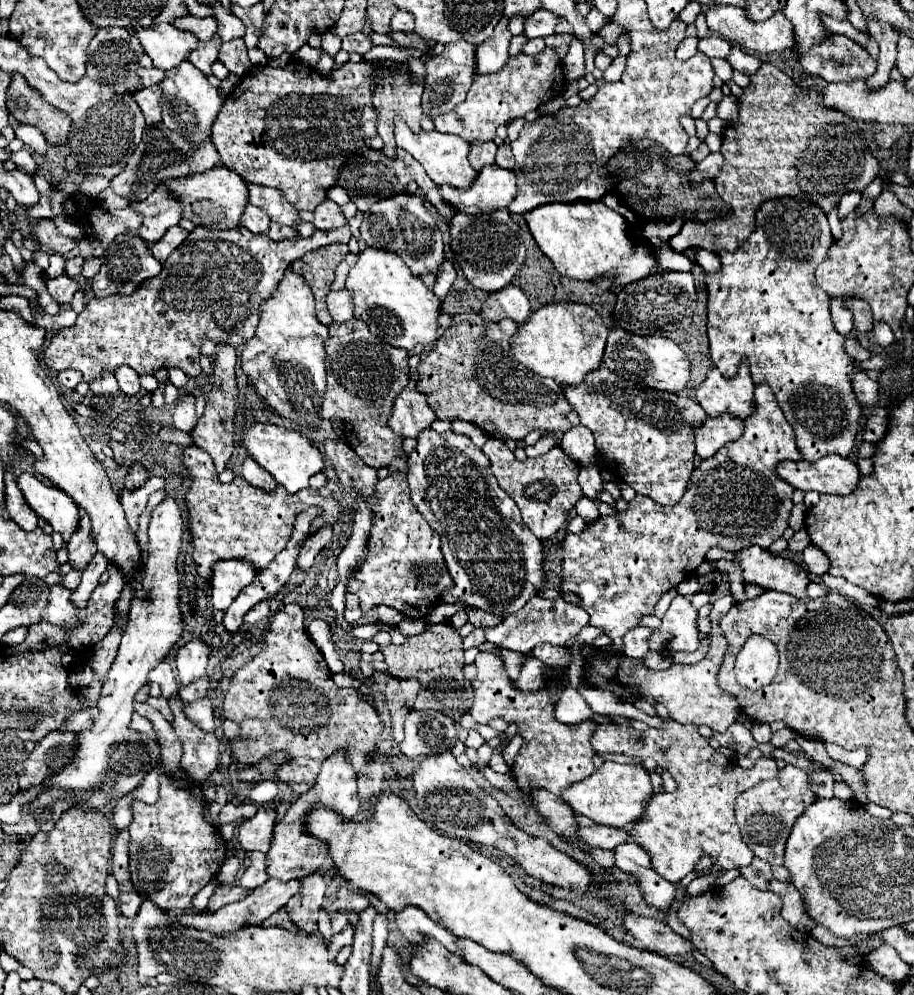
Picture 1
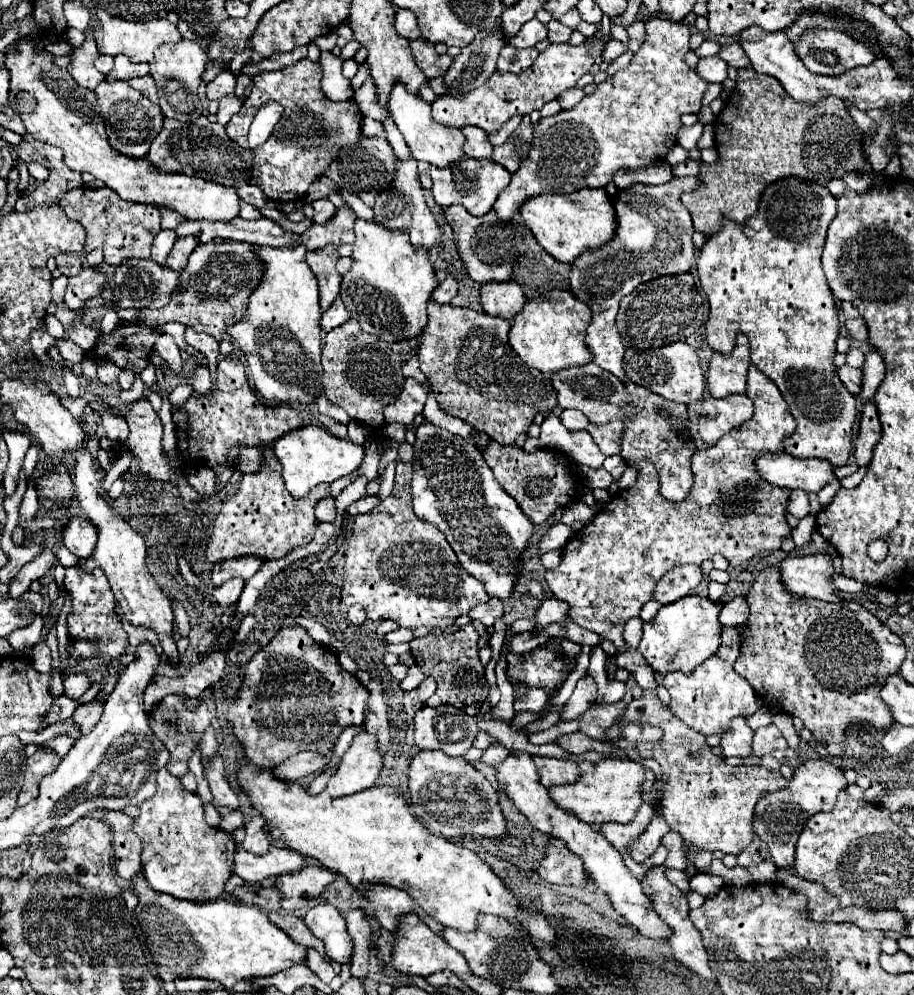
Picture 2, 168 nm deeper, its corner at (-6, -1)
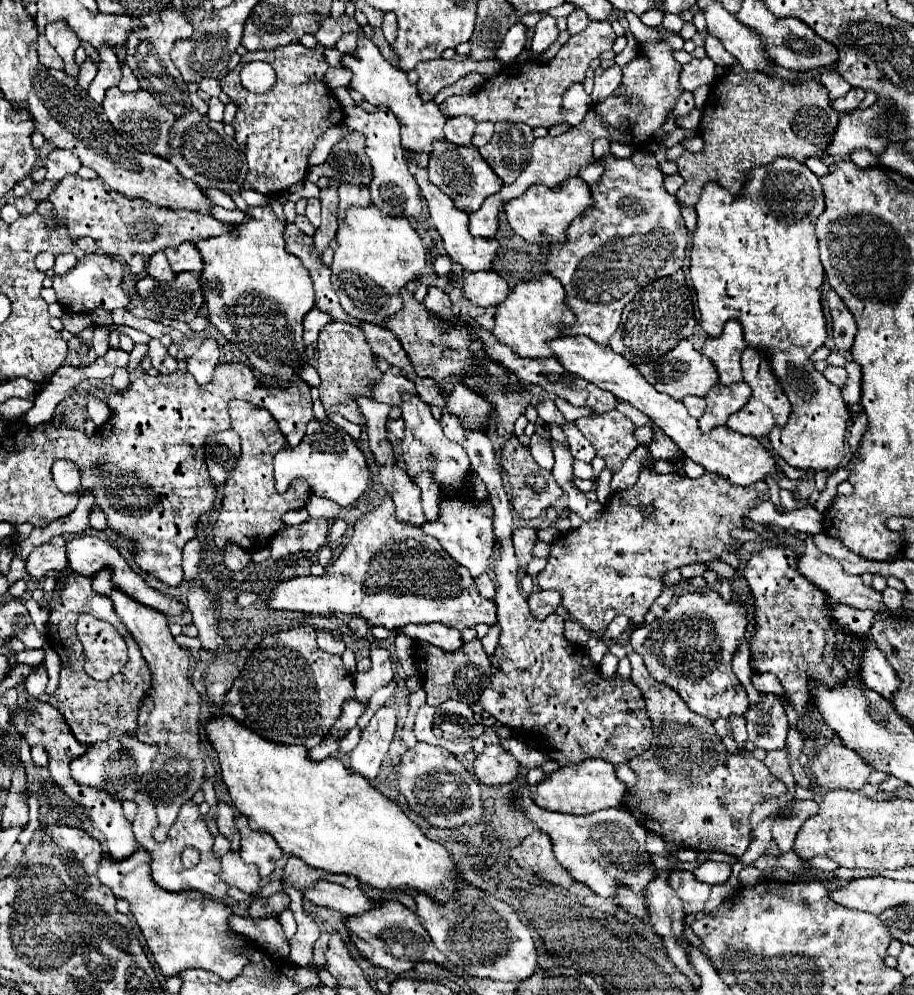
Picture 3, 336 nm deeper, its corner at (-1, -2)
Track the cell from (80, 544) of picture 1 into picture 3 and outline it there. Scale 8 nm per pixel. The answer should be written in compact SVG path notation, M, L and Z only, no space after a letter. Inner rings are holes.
M69 572L67 578L61 580L61 596L59 602L51 608L49 626L47 626L47 642L61 658L61 682L59 688L53 692L49 702L63 714L67 726L71 728L75 740L81 744L99 744L109 738L115 738L119 734L135 734L137 732L137 712L141 706L141 700L145 700L149 688L151 688L151 672L147 668L147 662L143 660L139 646L131 638L131 634L125 630L125 640L129 648L129 660L123 666L121 674L115 674L107 682L95 682L89 678L83 670L83 646L77 640L75 634L75 622L79 614L93 614L101 616L105 620L111 620L111 624L121 624L117 612L113 610L113 604L107 596L97 594L91 588L91 580L87 576L79 576L77 572ZM103 606L103 610L101 610ZM99 608L99 610L97 610Z

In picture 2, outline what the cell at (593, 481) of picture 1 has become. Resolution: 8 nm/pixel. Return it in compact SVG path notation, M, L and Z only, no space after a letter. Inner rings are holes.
M548 415L540 425L540 447L556 447L562 453L568 453L582 467L600 469L604 463L604 455L588 431L570 431L554 415Z

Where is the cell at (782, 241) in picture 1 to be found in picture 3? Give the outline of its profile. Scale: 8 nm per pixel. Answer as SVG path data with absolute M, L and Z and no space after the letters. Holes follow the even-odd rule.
M779 158L773 164L753 168L739 194L727 192L715 182L707 182L695 206L697 228L691 244L691 282L697 292L701 326L709 336L719 336L727 320L739 320L749 346L763 350L771 358L771 368L779 378L789 402L791 414L785 426L773 428L769 442L773 450L793 468L835 470L845 450L845 430L849 420L841 390L813 368L809 356L825 344L827 328L821 308L823 264L819 260L815 220L825 210L819 178L797 160Z

